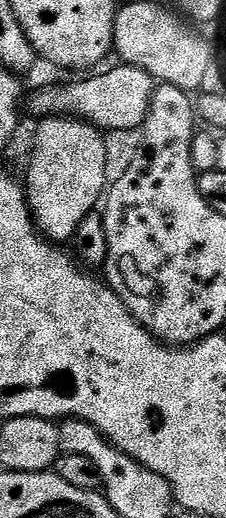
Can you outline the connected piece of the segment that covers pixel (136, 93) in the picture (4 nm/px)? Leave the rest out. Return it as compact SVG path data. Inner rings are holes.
M116 64L113 70L105 74L93 73L84 76L81 82L68 82L65 86L44 86L32 95L27 95L26 110L36 120L71 116L83 118L99 128L101 132L108 130L136 130L143 127L154 89L153 75L147 74L142 68L127 64Z

